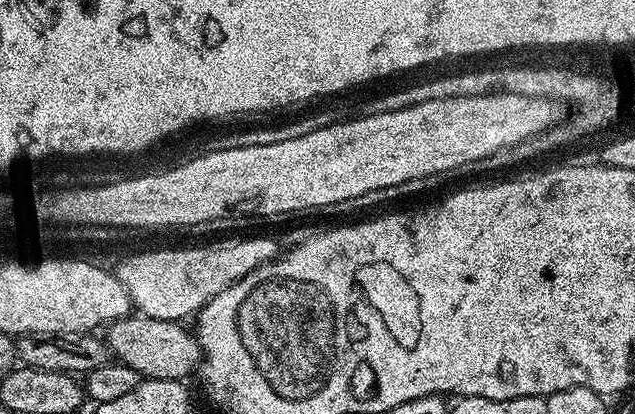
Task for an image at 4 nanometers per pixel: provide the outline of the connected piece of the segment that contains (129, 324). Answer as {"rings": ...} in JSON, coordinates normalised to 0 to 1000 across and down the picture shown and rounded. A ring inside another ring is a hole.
{"rings":[[[203,761],[178,775],[167,795],[167,831],[175,860],[187,879],[211,886],[222,913],[268,915],[290,920],[310,899],[318,870],[315,831],[301,802],[290,797],[282,775],[236,771],[225,761]]]}

